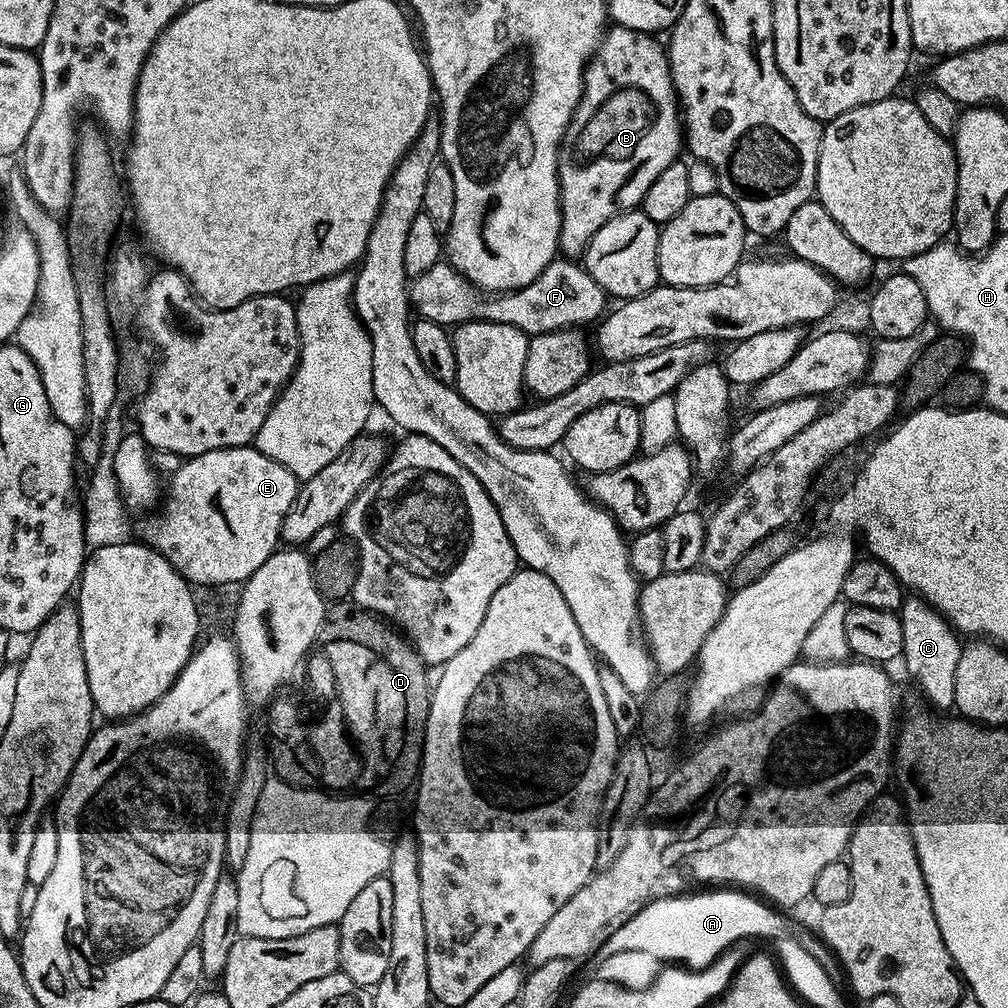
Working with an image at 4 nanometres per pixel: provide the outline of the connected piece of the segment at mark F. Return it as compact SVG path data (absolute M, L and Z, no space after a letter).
M442 258L426 274L413 276L410 280L408 299L413 313L421 320L438 322L445 326L468 324L472 320L485 320L495 324L514 326L530 338L563 328L580 328L591 325L605 315L606 293L594 278L590 278L583 263L572 258L551 260L530 282L530 286L515 288L513 292L489 294L474 287L453 264Z

